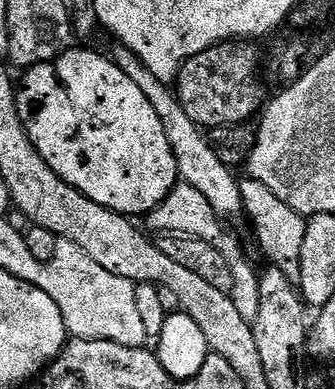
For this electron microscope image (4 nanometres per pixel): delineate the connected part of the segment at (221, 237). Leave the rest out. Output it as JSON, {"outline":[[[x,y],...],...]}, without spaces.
{"outline":[[[179,181],[178,185],[172,188],[170,195],[156,209],[150,211],[148,221],[150,221],[151,226],[149,229],[154,232],[189,234],[192,238],[215,243],[232,268],[234,287],[230,293],[230,298],[235,302],[237,311],[244,316],[244,320],[251,324],[254,323],[256,312],[260,312],[259,271],[257,269],[254,271],[254,266],[246,259],[241,244],[232,235],[222,234],[223,219],[218,217],[217,212],[212,208],[212,204],[208,204],[208,200],[204,200],[204,195],[196,192],[196,188],[192,188],[187,182]]]}

